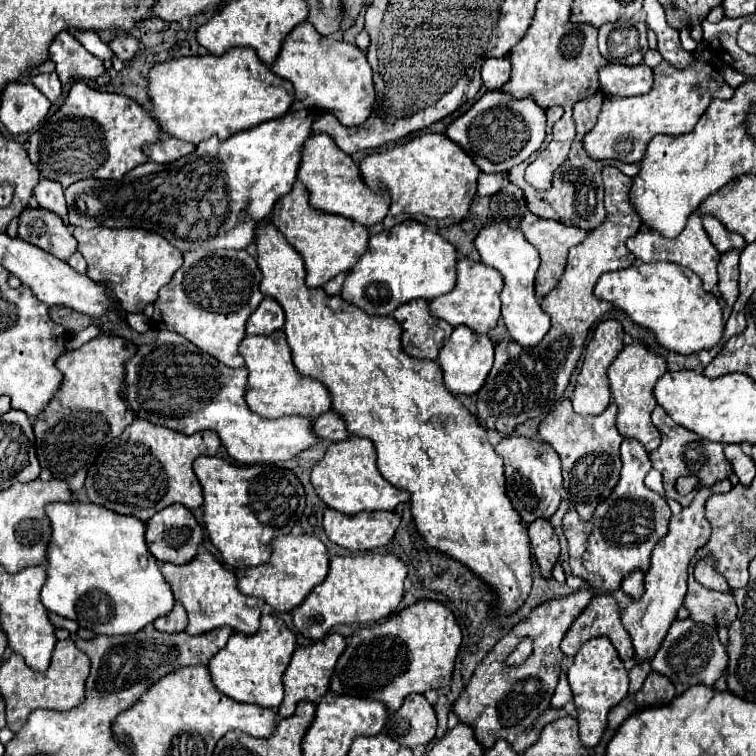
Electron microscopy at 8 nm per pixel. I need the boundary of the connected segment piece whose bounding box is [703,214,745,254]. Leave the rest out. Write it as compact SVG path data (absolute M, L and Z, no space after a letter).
M703 216L703 228L707 232L707 236L711 238L713 246L717 248L719 254L725 254L729 250L743 250L745 248L745 240L741 238L741 234L729 232L725 226L721 226L721 222L713 216Z

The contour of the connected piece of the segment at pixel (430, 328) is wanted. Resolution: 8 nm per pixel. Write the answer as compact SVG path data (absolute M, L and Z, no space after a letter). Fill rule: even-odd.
M411 300L393 312L393 318L401 324L401 346L409 356L435 360L441 344L435 342L435 320L425 300Z

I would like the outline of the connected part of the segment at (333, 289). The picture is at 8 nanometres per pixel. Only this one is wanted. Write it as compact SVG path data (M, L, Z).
M337 274L335 278L331 278L325 286L323 286L323 292L327 296L335 296L341 292L341 286L343 286L343 280L345 280L345 274Z

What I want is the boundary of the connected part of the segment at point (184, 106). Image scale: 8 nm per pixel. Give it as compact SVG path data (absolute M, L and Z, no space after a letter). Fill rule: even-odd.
M231 48L221 56L189 56L173 58L169 62L155 64L147 74L147 94L151 98L151 116L159 122L161 130L183 142L199 144L211 136L229 138L239 130L259 126L267 120L279 118L289 112L293 102L291 82L275 76L263 62L259 62L251 48Z

